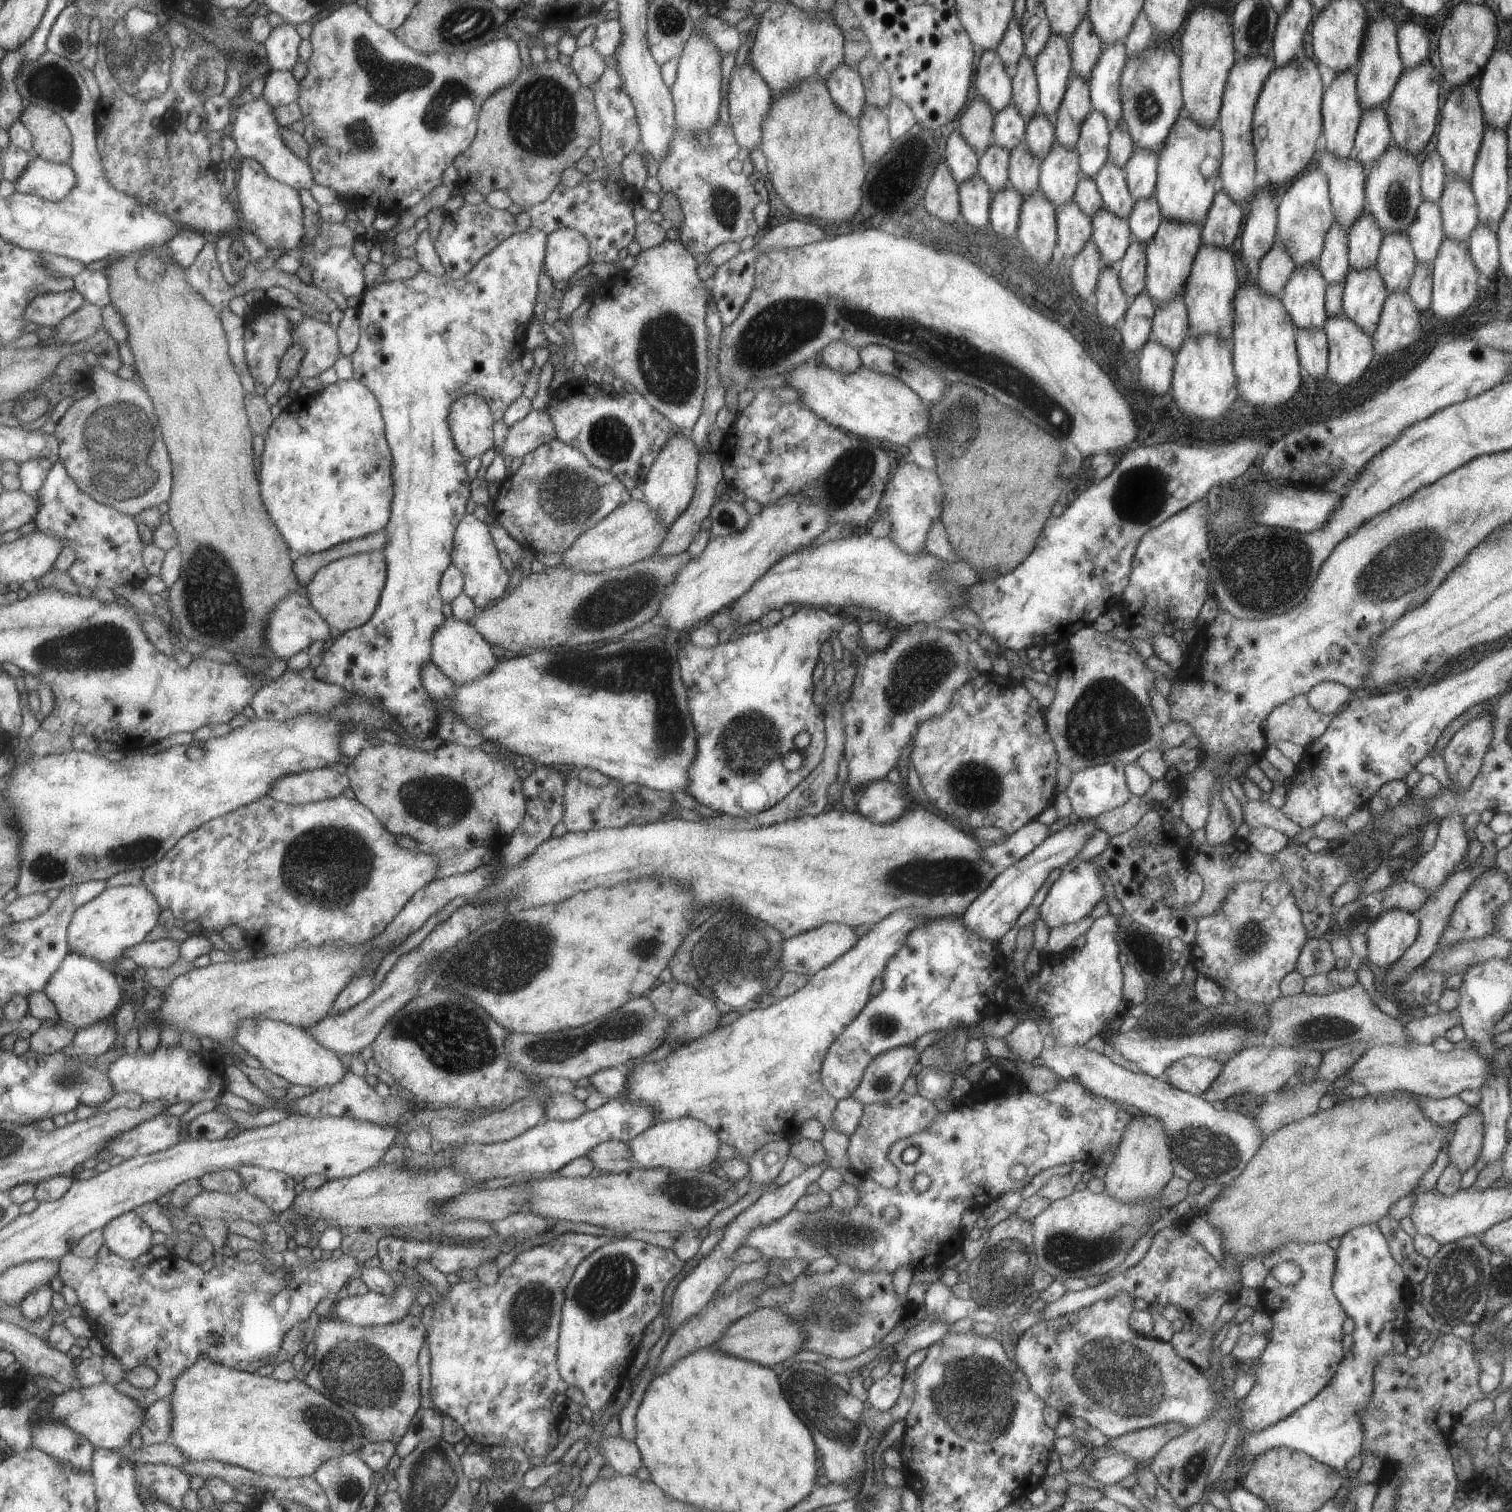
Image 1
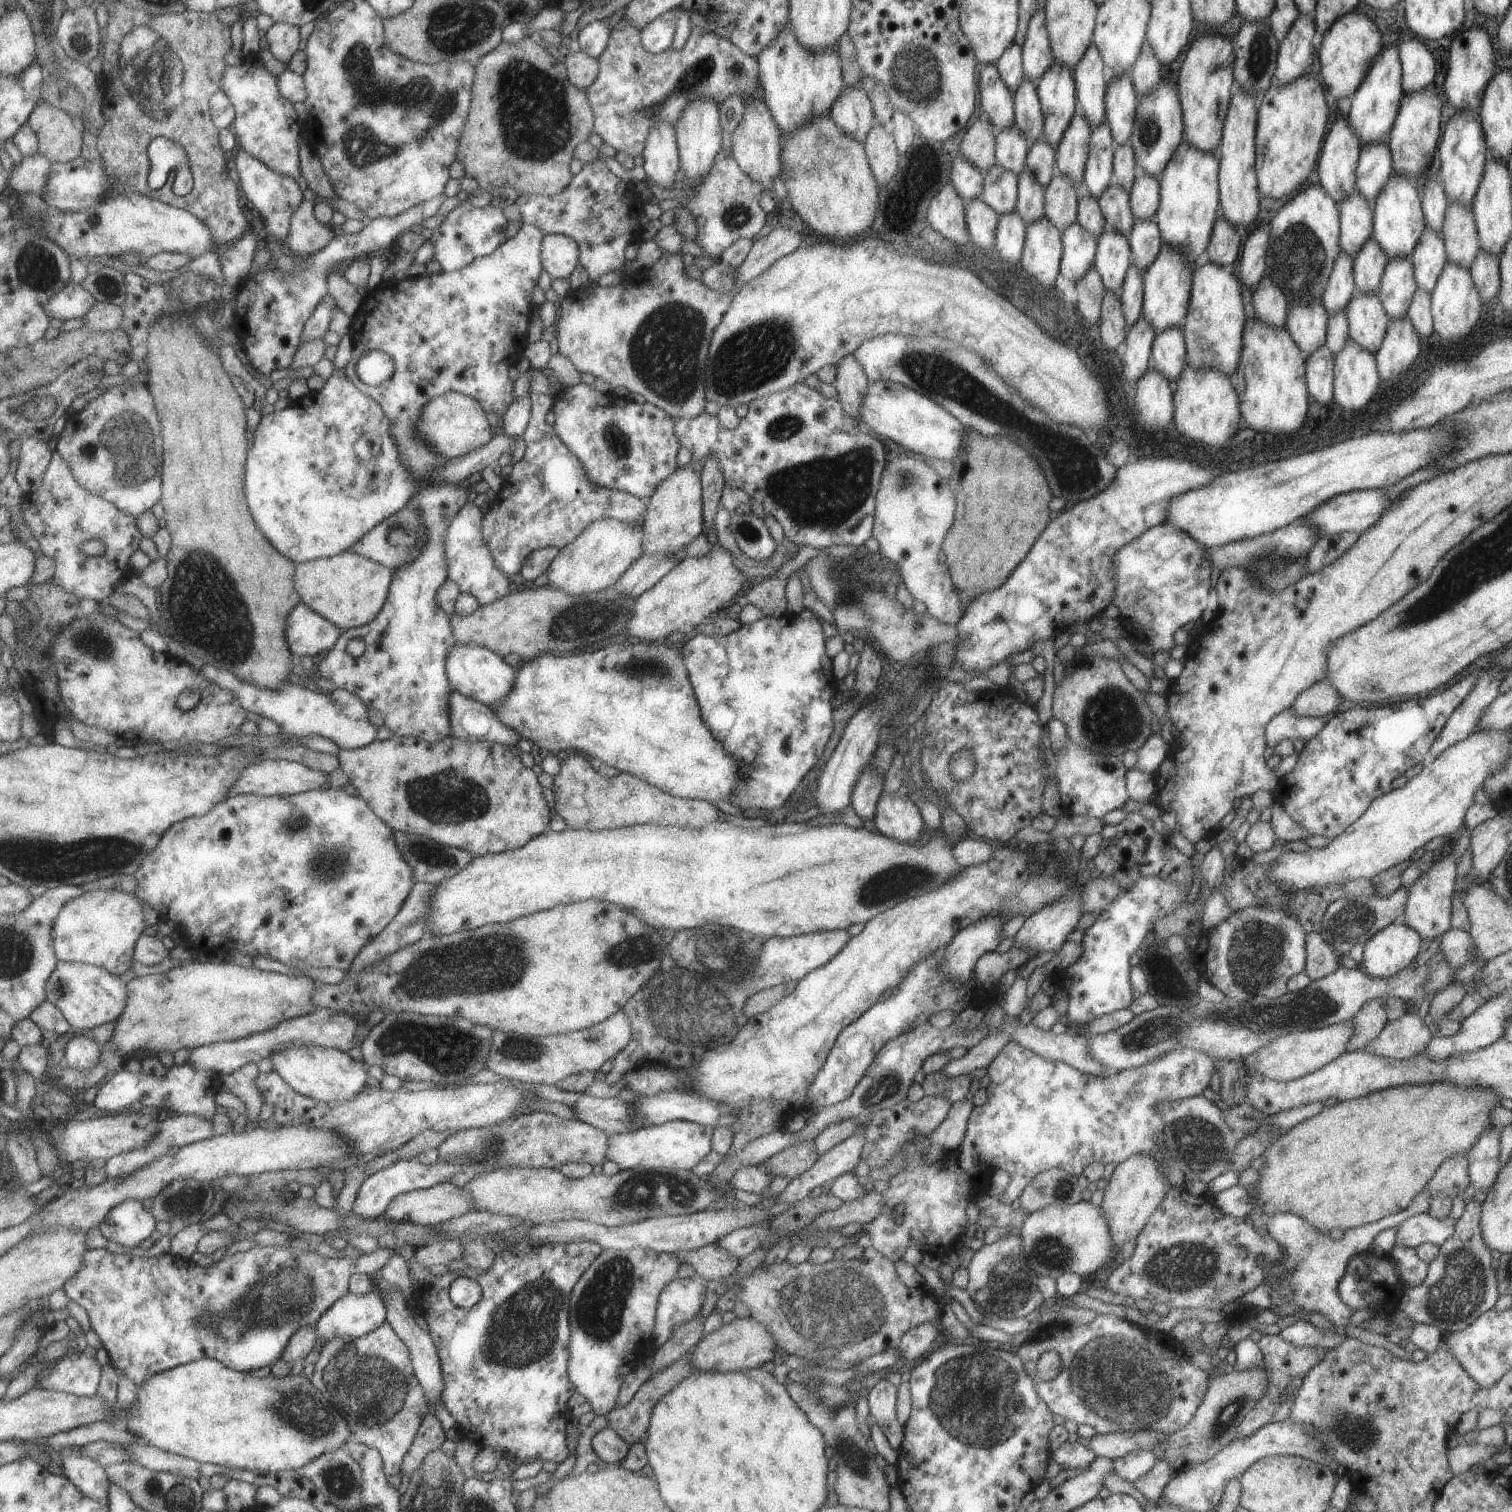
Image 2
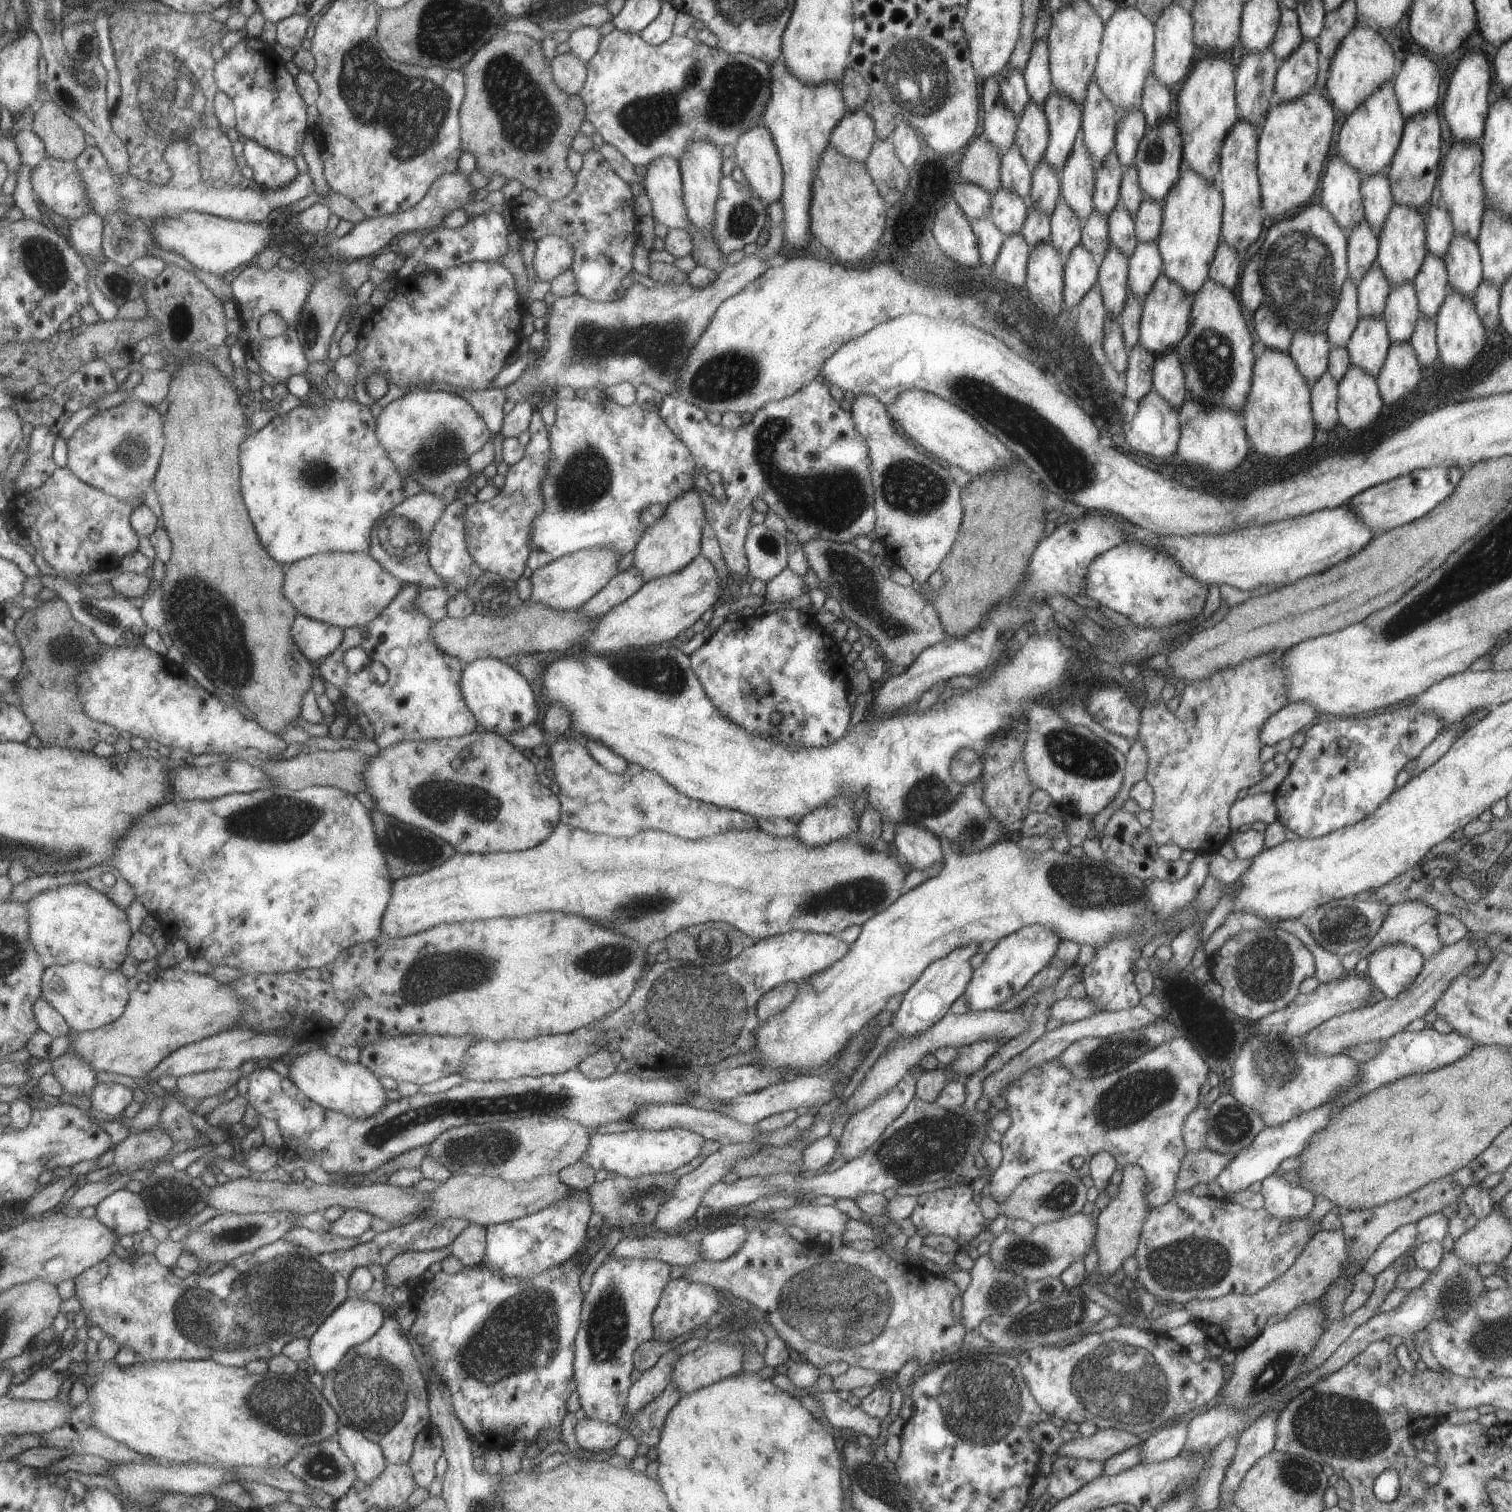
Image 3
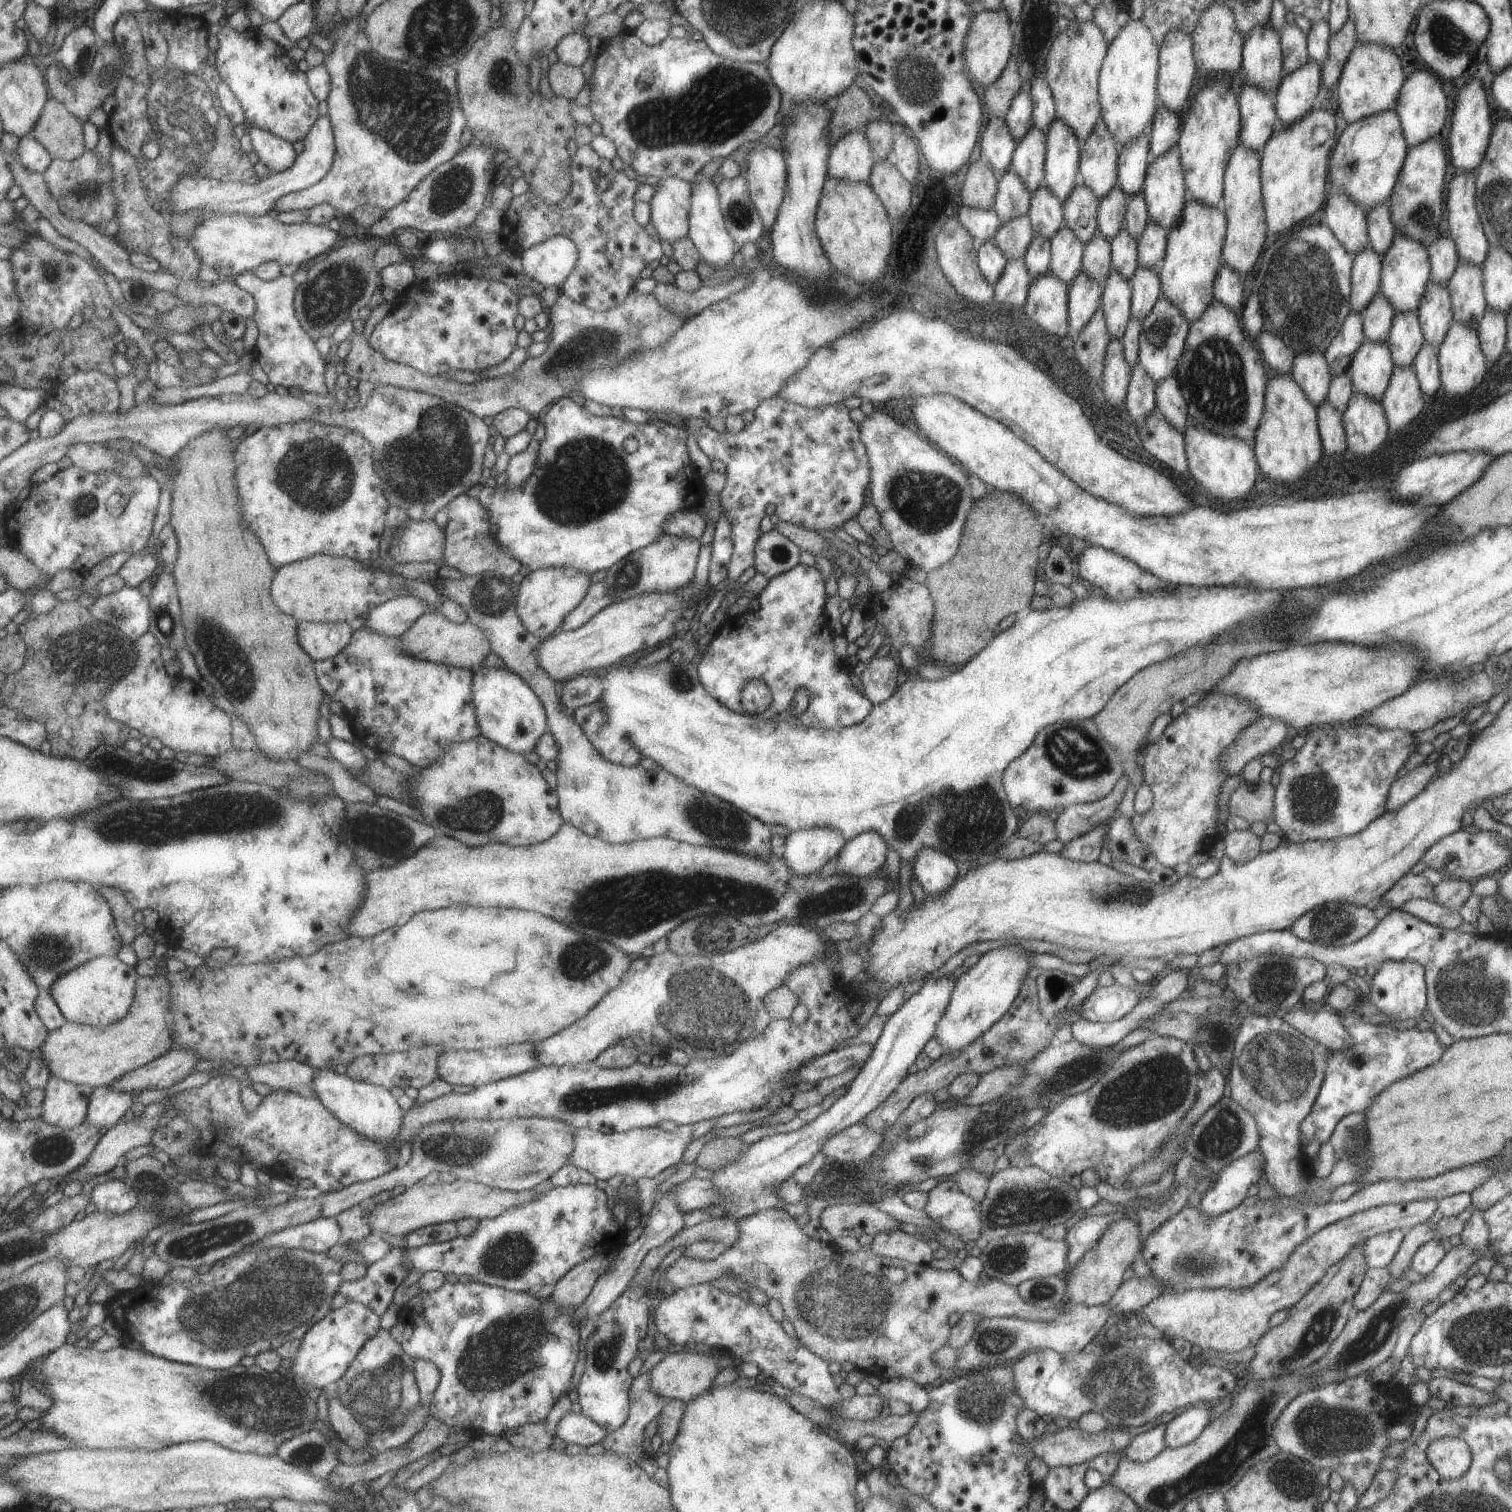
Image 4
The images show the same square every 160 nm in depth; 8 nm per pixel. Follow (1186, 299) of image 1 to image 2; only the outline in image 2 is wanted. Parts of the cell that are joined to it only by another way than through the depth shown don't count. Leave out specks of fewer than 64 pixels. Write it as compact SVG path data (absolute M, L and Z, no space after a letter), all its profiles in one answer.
M1207 261L1192 271L1187 312L1181 323L1187 365L1194 369L1217 369L1227 376L1234 373L1242 345L1242 330L1245 327L1240 292L1241 285L1237 277L1221 265Z

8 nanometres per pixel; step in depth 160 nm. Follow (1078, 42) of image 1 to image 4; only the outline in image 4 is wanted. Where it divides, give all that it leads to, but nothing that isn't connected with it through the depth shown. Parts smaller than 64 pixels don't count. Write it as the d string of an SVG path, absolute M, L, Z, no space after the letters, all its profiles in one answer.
M1099 116L1082 140L1079 155L1079 178L1098 200L1116 184L1119 147Z

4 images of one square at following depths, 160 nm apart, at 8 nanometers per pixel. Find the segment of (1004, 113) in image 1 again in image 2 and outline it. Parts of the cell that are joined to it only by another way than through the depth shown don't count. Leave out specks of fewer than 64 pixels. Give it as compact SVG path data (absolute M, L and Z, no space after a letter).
M1017 125L997 130L995 135L994 157L996 163L1005 170L1013 171L1016 176L1025 167L1029 141L1023 136Z

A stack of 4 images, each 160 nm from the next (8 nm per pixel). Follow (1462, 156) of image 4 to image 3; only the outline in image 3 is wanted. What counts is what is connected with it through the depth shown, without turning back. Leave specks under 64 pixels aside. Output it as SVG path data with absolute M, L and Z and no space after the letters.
M1473 50L1473 52L1464 53L1449 78L1443 100L1443 114L1450 128L1452 139L1477 142L1485 124L1489 104L1487 102L1489 88L1491 88L1491 72L1489 72L1489 62L1483 56L1483 52Z

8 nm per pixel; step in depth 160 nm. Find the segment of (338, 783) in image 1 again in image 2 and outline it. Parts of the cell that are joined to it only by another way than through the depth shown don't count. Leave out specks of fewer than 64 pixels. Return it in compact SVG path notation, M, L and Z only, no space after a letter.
M265 758L261 762L248 766L242 777L234 784L236 794L255 793L264 797L272 796L291 796L307 791L327 789L330 774L310 769L297 761L288 761L287 759Z

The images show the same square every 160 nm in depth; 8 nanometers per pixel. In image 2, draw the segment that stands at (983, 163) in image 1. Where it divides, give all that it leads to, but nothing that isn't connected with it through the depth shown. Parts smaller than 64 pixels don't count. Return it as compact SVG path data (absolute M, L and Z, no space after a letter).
M995 162L983 172L979 198L998 215L1011 212L1016 205L1016 184L1016 174Z

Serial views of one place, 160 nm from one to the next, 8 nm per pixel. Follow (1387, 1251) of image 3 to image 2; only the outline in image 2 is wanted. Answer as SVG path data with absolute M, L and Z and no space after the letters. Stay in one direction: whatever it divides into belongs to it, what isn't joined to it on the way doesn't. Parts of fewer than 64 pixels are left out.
M1428 1212L1416 1214L1397 1225L1394 1240L1406 1247L1415 1248L1421 1243L1433 1243L1440 1247L1453 1234L1455 1223L1451 1215L1438 1219Z

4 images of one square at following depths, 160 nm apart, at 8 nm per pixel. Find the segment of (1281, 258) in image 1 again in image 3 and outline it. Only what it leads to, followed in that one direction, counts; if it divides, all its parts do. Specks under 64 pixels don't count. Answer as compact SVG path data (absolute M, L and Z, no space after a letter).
M1263 302L1259 303L1253 314L1255 334L1264 346L1280 351L1287 350L1292 332L1289 332L1283 321L1280 321L1269 307L1263 305Z

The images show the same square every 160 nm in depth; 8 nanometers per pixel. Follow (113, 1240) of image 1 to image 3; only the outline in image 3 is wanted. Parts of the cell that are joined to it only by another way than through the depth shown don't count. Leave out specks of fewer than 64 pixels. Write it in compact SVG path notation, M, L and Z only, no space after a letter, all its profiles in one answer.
M127 1189L105 1198L97 1209L97 1217L119 1236L148 1233L152 1219L145 1199Z

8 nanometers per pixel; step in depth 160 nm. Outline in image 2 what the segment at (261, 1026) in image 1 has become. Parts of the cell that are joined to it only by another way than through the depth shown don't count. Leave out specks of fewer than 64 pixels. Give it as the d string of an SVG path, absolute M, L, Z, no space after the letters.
M293 1045L272 1054L273 1070L277 1071L297 1092L333 1103L353 1099L367 1085L367 1064L353 1060L345 1051L322 1046Z

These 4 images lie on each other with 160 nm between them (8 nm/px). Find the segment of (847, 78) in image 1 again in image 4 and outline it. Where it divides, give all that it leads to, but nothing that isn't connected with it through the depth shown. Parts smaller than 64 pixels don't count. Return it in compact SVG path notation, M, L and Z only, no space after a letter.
M853 129L832 144L828 154L828 176L867 183L874 161L863 129Z

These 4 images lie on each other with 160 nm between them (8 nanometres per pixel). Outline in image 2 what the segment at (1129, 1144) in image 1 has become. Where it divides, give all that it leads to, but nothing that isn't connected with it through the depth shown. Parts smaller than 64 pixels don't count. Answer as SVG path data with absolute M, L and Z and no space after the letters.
M1133 1153L1115 1166L1104 1187L1100 1207L1116 1249L1139 1234L1168 1189L1165 1174L1160 1173L1158 1162L1147 1153Z

